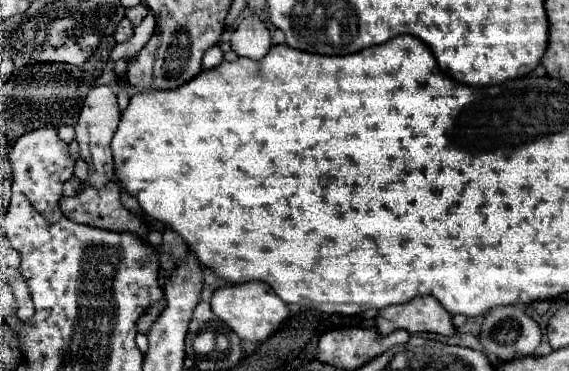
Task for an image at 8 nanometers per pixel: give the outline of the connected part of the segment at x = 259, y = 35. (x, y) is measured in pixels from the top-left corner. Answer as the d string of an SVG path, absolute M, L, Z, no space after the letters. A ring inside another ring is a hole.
M250 16L250 18L242 20L238 24L238 28L234 30L234 34L230 38L230 46L240 58L262 60L272 46L270 32L256 16Z

